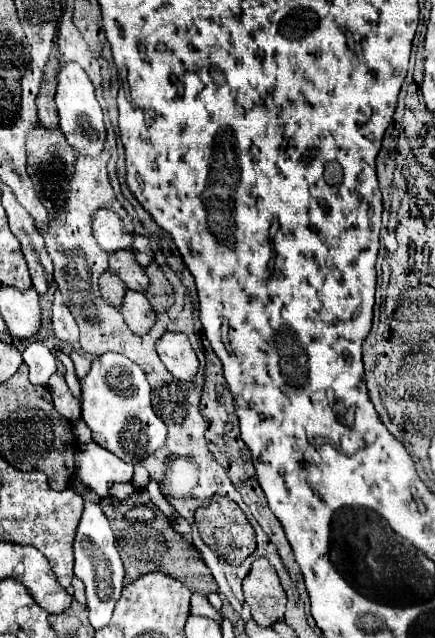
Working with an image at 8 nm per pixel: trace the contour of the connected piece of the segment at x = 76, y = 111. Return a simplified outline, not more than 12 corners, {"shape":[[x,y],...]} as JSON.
{"shape":[[60,61],[54,103],[68,145],[88,157],[106,129],[86,71]]}

